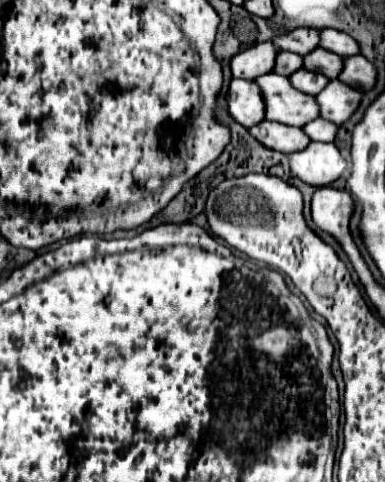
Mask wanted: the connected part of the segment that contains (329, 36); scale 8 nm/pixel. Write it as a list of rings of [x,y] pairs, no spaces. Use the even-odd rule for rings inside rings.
[[[320,29],[318,33],[320,33],[320,47],[326,51],[332,51],[332,53],[342,55],[342,57],[360,53],[358,43],[350,35],[340,33],[338,29]]]

